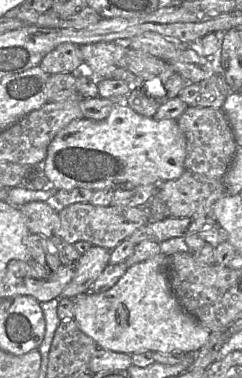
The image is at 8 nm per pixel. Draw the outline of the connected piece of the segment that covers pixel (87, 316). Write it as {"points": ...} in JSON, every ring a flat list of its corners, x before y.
{"points":[[159,253,151,259,129,267,119,281,103,293,84,293,72,299,73,319,79,328,96,342,99,348,129,355,146,351,198,353,208,342,210,331,182,308,172,291,168,274,168,256]]}

